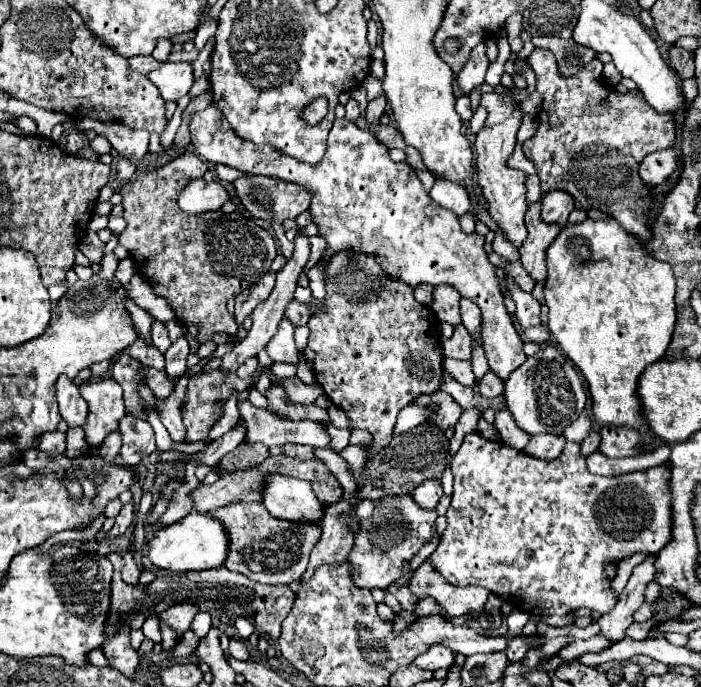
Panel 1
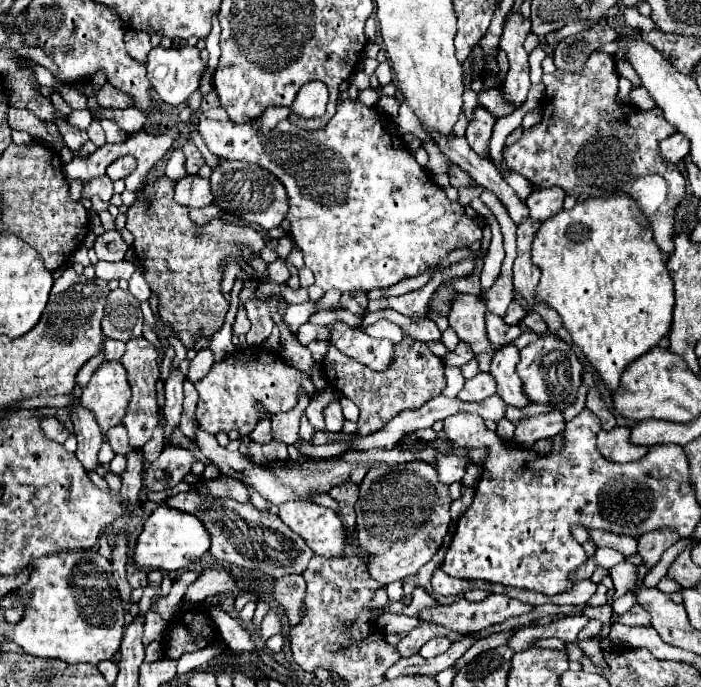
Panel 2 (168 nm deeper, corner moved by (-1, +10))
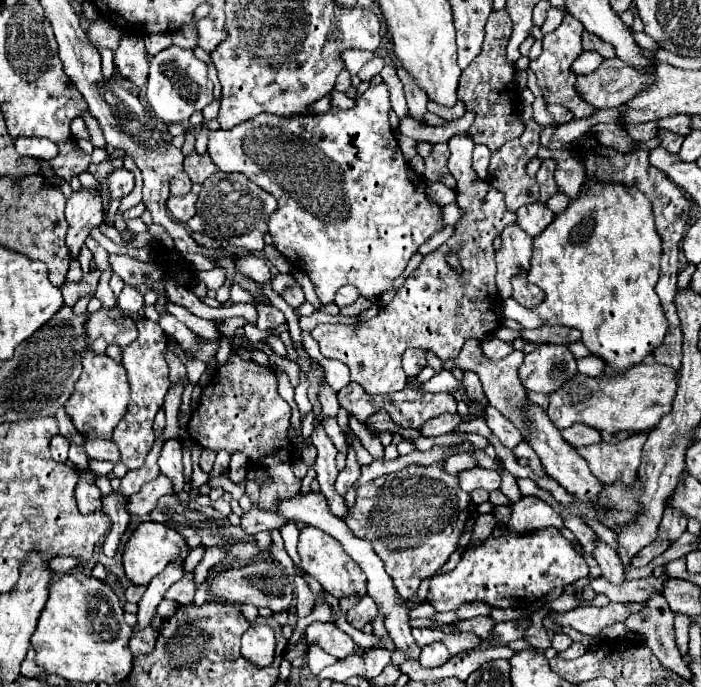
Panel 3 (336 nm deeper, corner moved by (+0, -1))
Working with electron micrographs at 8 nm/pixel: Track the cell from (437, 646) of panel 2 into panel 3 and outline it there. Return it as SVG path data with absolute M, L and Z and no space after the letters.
M433 642L429 646L423 648L421 654L421 666L423 668L435 668L435 666L443 666L447 660L451 658L447 646L443 642Z

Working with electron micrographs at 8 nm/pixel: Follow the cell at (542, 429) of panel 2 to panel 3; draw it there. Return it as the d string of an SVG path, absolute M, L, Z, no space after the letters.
M575 424L573 428L565 428L561 434L565 436L565 440L567 440L573 448L587 446L587 444L599 444L599 442L601 442L601 432L585 426L585 424Z

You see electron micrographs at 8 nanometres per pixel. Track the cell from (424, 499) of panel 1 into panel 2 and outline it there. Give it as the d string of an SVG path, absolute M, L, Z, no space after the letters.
M436 453L434 469L436 469L438 481L442 481L446 485L458 483L464 475L464 465L466 465L466 461L462 457L456 457L452 453Z

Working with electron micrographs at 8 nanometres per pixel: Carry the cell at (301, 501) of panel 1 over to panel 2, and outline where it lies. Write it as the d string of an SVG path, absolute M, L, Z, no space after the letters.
M286 501L284 505L278 505L278 517L304 537L314 553L324 557L342 553L346 541L342 521L328 507L314 501Z

